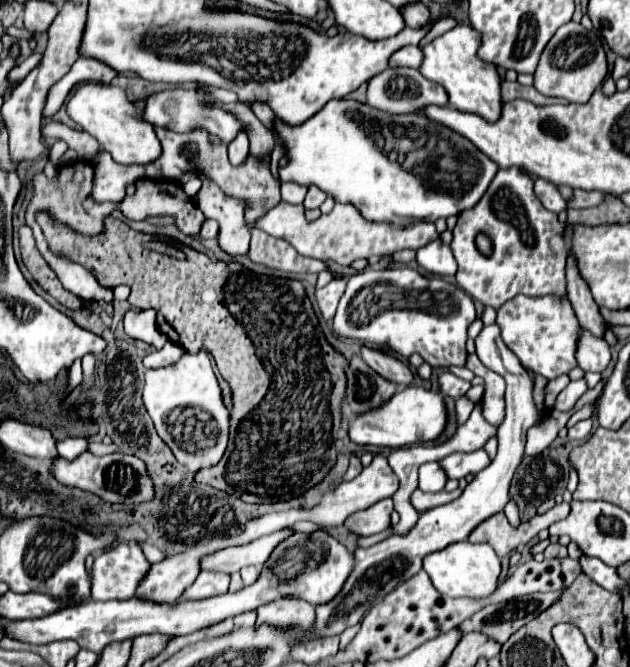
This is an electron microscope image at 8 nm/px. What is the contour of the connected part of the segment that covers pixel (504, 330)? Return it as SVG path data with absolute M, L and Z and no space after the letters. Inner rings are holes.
M515 296L497 310L497 322L503 342L519 358L521 366L547 380L569 374L577 368L577 342L581 326L567 296Z

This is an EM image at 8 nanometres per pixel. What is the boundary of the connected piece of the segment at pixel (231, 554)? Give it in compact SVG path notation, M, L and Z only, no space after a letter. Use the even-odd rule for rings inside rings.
M283 530L243 546L229 546L229 548L217 550L215 554L207 554L207 558L201 558L201 570L219 570L219 572L231 574L231 572L239 572L239 568L243 566L251 566L251 564L261 566L269 558L273 548L289 534L291 534L289 530Z

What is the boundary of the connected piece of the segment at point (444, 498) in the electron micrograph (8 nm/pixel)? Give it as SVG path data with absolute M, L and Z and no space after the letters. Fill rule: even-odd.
M417 488L411 495L410 501L417 511L426 511L435 506L446 504L455 500L462 494L462 490L457 488L455 491L446 492L445 490L436 493L426 493Z

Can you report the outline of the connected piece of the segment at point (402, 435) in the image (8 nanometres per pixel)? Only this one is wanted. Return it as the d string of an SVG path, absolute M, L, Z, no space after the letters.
M407 386L405 390L397 392L387 404L379 410L369 410L359 414L349 424L349 438L357 444L373 444L385 448L403 448L413 444L435 442L441 438L447 426L447 408L445 400L439 392L425 390L423 386Z

